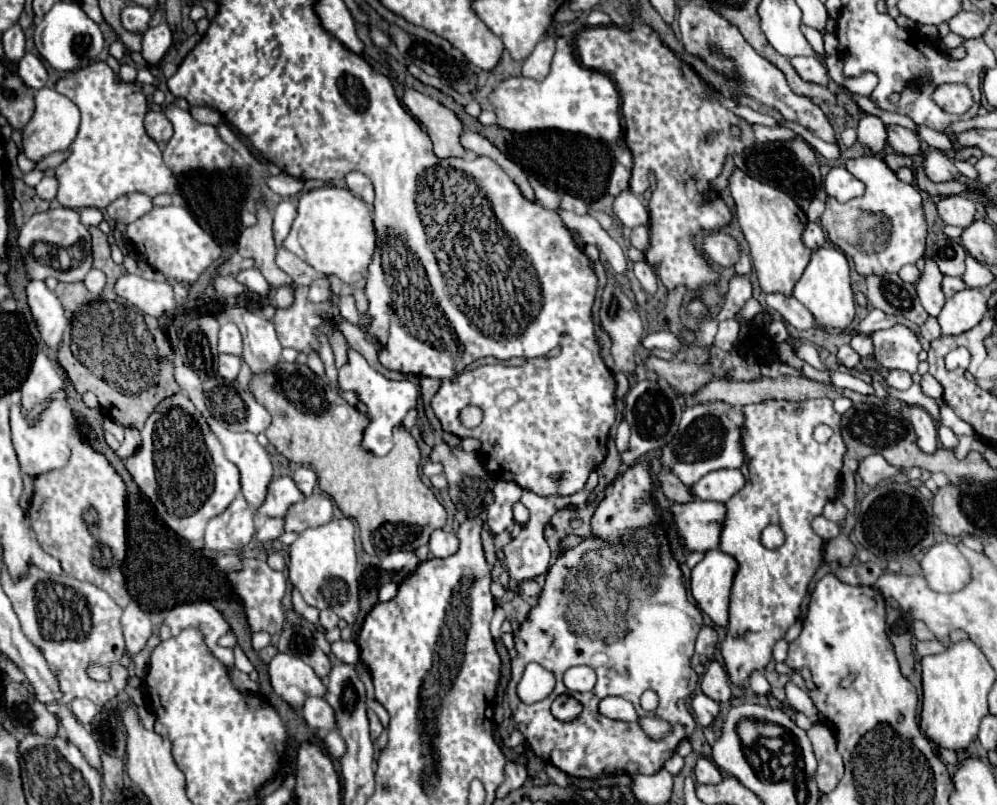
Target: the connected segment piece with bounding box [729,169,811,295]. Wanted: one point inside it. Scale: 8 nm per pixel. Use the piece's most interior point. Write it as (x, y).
(772, 223)

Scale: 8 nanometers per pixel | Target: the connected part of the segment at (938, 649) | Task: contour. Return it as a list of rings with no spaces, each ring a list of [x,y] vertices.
[[[919,641],[919,643],[915,645],[915,649],[917,649],[917,653],[919,653],[921,657],[927,657],[927,655],[943,653],[945,647],[943,647],[939,641]]]

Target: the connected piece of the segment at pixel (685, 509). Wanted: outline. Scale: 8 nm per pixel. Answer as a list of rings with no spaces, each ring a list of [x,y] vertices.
[[[695,499],[685,505],[673,503],[671,511],[675,515],[683,547],[703,553],[719,547],[719,537],[727,513],[725,503]]]

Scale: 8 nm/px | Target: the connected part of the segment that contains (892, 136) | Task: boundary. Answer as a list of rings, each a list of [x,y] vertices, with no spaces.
[[[887,125],[887,141],[901,155],[909,157],[921,155],[921,139],[911,129],[899,125]]]

